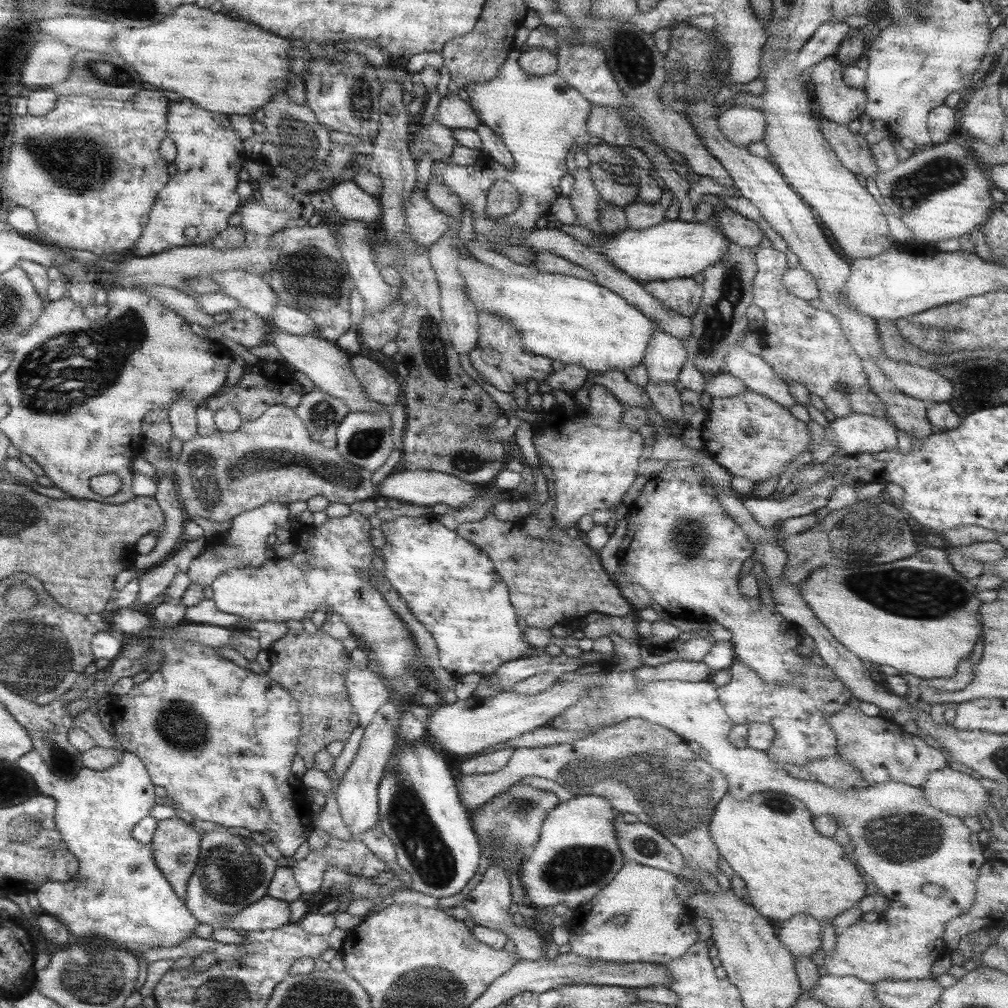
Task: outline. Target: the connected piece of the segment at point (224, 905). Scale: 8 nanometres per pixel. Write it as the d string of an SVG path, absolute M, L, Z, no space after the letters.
M215 829L201 835L199 858L187 884L185 903L199 924L210 926L219 920L229 920L233 914L264 898L275 870L286 867L288 862L287 857L270 857L252 837Z

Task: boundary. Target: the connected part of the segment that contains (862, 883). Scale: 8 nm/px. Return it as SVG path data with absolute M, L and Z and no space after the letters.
M768 790L754 794L744 802L736 801L727 792L716 806L709 826L710 836L720 856L745 882L745 894L753 907L766 918L783 923L796 914L806 914L817 921L828 922L842 912L857 907L867 895L867 878L860 875L856 864L846 858L843 846L836 844L832 838L818 834L813 817L797 798Z

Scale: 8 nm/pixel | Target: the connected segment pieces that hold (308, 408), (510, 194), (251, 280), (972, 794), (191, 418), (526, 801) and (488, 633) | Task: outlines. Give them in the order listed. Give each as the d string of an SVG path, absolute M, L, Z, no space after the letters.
M315 388L303 394L299 405L293 409L314 442L324 448L337 446L338 425L349 413L344 402Z
M498 180L487 194L487 203L485 206L487 221L501 220L504 216L512 214L521 201L520 192L516 191L512 184Z
M227 270L210 278L222 287L222 293L235 298L242 307L266 321L272 319L280 300L262 277L243 270Z
M953 765L929 774L927 781L920 788L930 806L961 819L967 816L984 818L986 809L991 802L989 791L978 779L970 777L969 771L964 771Z
M187 398L175 400L167 410L168 422L171 424L173 436L183 443L197 435L196 411L197 405Z
M521 781L513 784L507 791L494 796L484 806L478 807L476 813L472 815L473 829L480 836L479 842L486 844L485 855L506 860L507 845L510 845L519 860L526 848L532 848L535 842L538 842L541 826L548 813L559 805L556 794L533 788Z
M400 516L392 520L392 522L384 522L380 526L380 530L382 530L386 538L386 543L381 550L382 556L380 557L380 560L383 562L382 574L384 578L392 584L392 588L400 594L400 598L404 598L404 602L408 604L408 608L412 610L412 614L415 614L415 617L435 638L436 650L438 650L438 664L440 664L442 668L453 673L456 678L464 676L464 674L474 674L474 672L478 672L478 674L481 674L482 678L484 678L486 676L492 676L503 663L537 654L539 650L531 648L526 639L525 632L522 632L520 629L521 625L518 622L518 618L516 618L515 608L509 600L508 588L502 581L502 578L496 573L496 569L486 553L479 550L474 544L458 536L455 531L448 530L448 528L445 528L428 516L422 516L420 518Z

